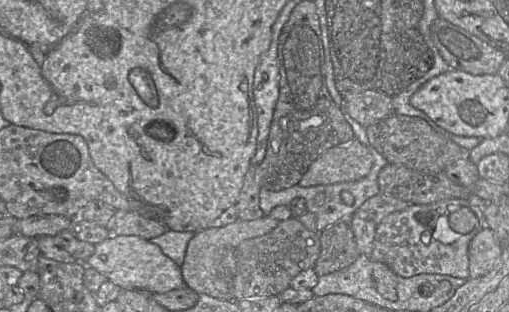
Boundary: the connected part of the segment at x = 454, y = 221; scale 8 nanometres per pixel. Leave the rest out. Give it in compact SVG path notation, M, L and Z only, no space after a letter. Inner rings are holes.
M453 198L433 204L411 204L406 209L386 216L377 225L372 260L386 264L394 273L402 277L418 274L442 274L468 280L469 246L473 238L488 228L484 217L484 204L474 198Z

